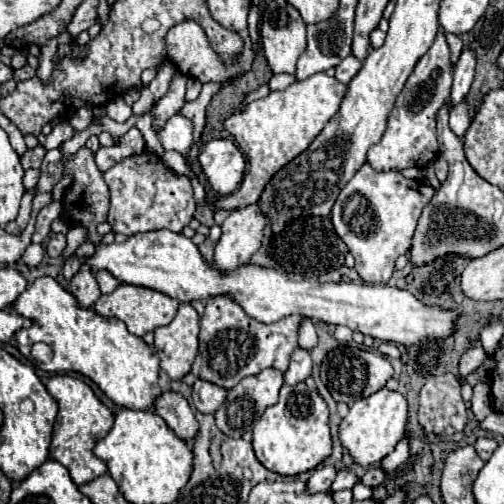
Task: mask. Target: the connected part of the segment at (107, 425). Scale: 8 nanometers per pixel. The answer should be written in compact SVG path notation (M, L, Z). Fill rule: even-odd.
M58 374L58 376L50 378L46 388L48 388L48 392L54 396L54 400L60 406L58 416L56 416L56 424L54 424L52 444L50 444L50 458L54 458L62 466L66 466L70 476L72 476L72 480L78 486L88 484L94 478L106 474L108 472L106 464L98 456L94 456L92 448L114 426L112 410L108 406L104 406L96 398L92 388L86 382L82 382L80 378L74 378L74 376L68 376L68 374Z

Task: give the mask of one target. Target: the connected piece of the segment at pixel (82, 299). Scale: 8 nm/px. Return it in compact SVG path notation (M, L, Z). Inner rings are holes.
M82 264L80 272L70 280L68 290L74 294L80 308L92 308L92 304L100 298L100 290L94 274Z

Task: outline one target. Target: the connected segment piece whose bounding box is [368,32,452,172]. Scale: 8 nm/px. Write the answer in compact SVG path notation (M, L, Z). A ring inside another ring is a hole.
M444 32L436 34L434 44L418 60L414 72L410 74L404 90L396 98L394 110L388 116L386 132L378 144L368 150L368 164L378 172L402 170L402 168L426 168L428 162L438 158L438 134L436 134L436 112L450 100L452 86L452 66L450 50Z

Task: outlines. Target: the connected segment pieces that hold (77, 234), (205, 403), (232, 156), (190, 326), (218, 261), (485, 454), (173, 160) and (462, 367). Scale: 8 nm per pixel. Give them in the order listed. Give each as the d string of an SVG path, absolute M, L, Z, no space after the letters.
M71 225L66 234L67 246L62 253L63 256L71 256L77 247L86 242L86 228L80 225Z
M196 380L192 386L192 400L198 412L202 414L214 414L218 410L218 406L224 402L228 390L226 388L218 388L216 384L208 382L208 380Z
M218 138L218 140L206 142L200 148L198 160L204 170L204 176L208 178L216 194L226 196L240 186L246 162L232 140Z
M180 304L178 314L168 326L154 330L154 346L160 356L160 368L170 380L180 380L190 372L198 352L198 314L192 304Z
M252 204L242 210L234 210L222 224L222 238L218 240L216 250L214 250L214 268L228 272L228 270L234 270L234 268L246 264L252 258L252 254L260 248L266 226L268 226L268 218L260 210L260 204Z
M478 438L476 444L474 444L474 448L476 448L476 452L478 452L478 456L482 460L490 460L490 456L494 454L494 450L498 448L498 442L494 438Z
M170 150L170 152L166 152L164 156L162 156L162 162L172 170L172 172L176 172L176 174L186 174L186 176L190 176L190 168L186 166L186 162L184 162L184 158L180 158L180 154L178 152L174 152L174 150Z
M472 340L468 350L462 354L460 362L458 362L458 370L460 370L460 376L466 378L468 374L476 372L484 362L486 362L486 352L482 348L482 342L480 340Z

